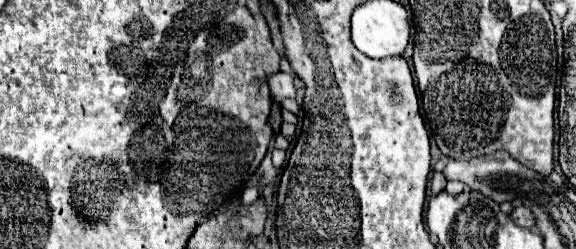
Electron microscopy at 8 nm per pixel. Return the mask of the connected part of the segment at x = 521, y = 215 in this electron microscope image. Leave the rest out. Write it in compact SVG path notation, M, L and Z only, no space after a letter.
M518 206L518 208L514 208L512 210L512 214L510 214L510 218L512 218L512 222L516 222L518 226L524 226L524 228L532 228L534 226L534 214L526 208L526 206Z

